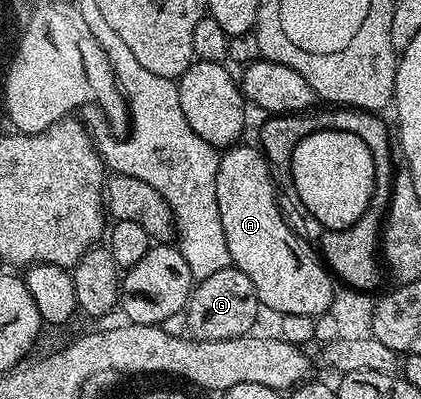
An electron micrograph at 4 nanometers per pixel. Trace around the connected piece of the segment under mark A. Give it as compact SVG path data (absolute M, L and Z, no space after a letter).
M242 144L227 148L219 156L216 175L216 195L222 216L224 239L228 243L233 268L244 271L244 275L252 279L252 287L256 287L259 302L265 308L267 305L275 315L287 313L321 318L321 313L326 315L331 312L336 292L335 282L320 260L319 254L286 226L286 221L278 210L278 194L266 158L254 145L252 147Z

